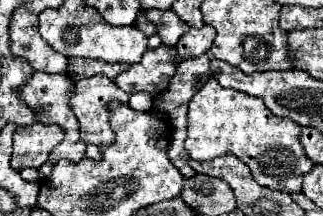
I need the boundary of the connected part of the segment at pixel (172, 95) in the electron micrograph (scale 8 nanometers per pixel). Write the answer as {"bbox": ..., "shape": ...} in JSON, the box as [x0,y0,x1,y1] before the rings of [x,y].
{"bbox":[154,54,212,178],"shape":[[[202,54],[198,58],[190,58],[190,60],[182,60],[176,68],[176,74],[172,78],[172,82],[168,84],[168,88],[164,92],[158,94],[158,98],[154,100],[154,106],[160,108],[162,112],[170,114],[170,122],[172,122],[172,140],[170,140],[170,162],[174,162],[174,166],[180,170],[180,174],[184,178],[192,178],[196,174],[196,170],[188,164],[190,156],[186,154],[184,148],[184,140],[186,140],[186,114],[188,114],[188,102],[190,98],[198,92],[198,88],[204,86],[204,82],[212,76],[210,70],[210,56]]]}

